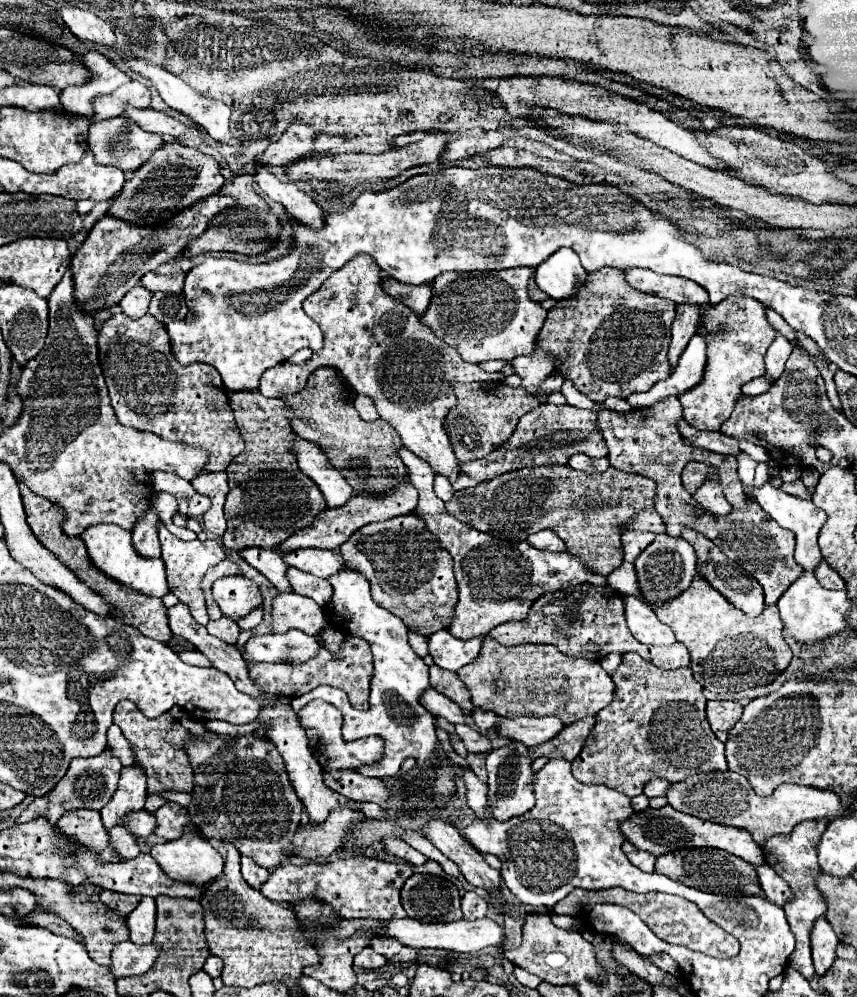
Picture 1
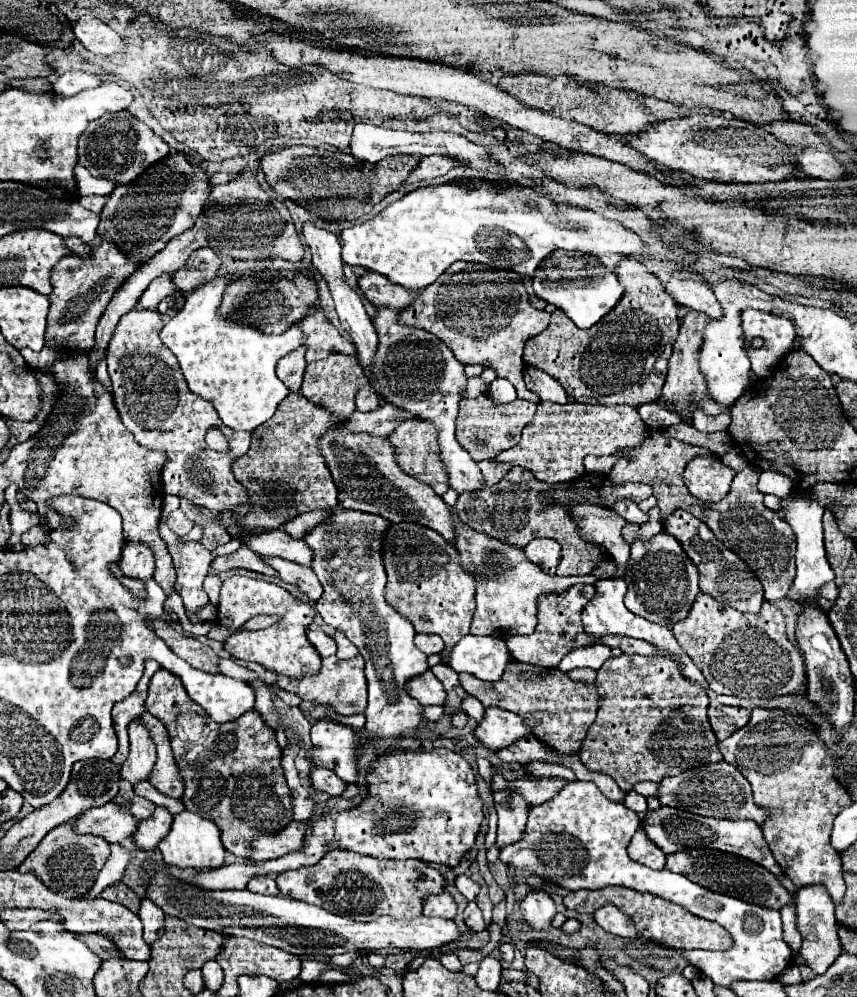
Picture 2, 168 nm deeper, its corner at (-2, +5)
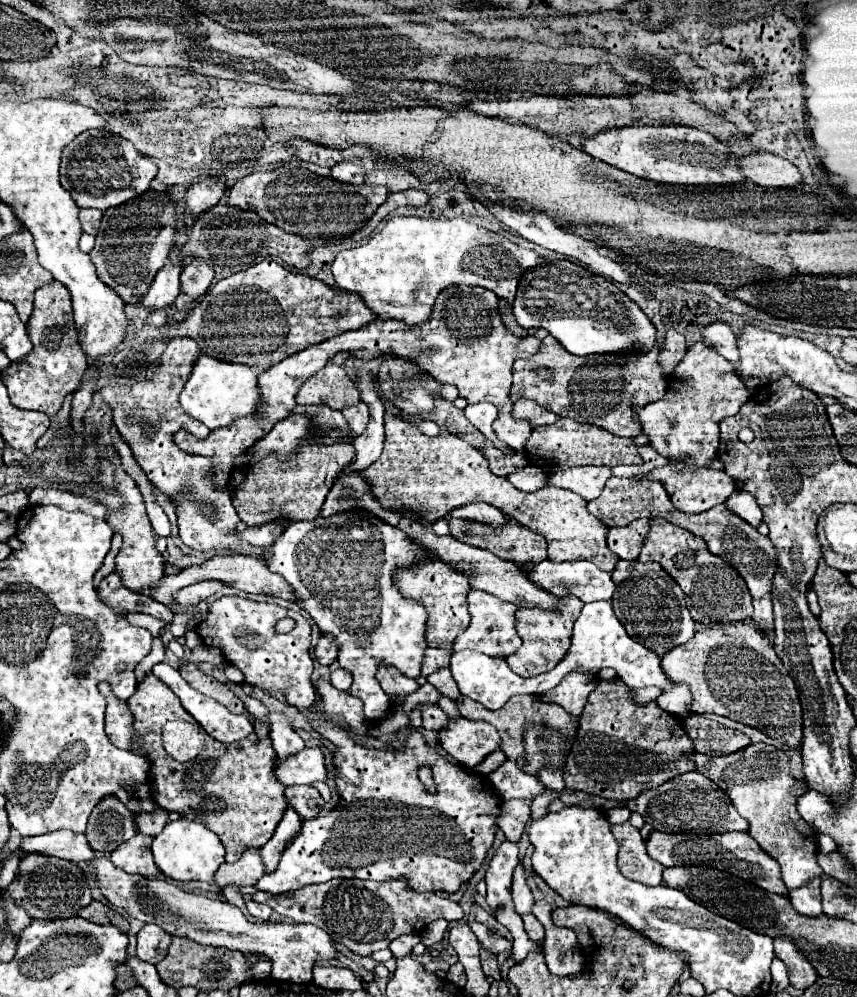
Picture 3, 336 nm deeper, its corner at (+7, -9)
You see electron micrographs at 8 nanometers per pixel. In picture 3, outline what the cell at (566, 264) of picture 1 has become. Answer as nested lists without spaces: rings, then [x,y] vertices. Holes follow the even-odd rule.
[[[569,260],[543,262],[523,272],[513,302],[513,314],[521,328],[545,328],[575,356],[649,352],[657,342],[657,330],[645,312],[605,276],[589,272]]]

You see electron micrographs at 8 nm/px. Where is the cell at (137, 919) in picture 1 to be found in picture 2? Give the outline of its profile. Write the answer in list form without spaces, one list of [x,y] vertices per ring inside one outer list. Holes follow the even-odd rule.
[[[144,898],[138,916],[144,924],[144,940],[148,944],[156,942],[164,932],[164,912],[160,910],[160,906],[156,906],[150,898]]]

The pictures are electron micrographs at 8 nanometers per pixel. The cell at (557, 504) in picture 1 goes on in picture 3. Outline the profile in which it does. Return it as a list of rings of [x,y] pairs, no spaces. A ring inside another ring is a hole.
[[[449,518],[449,528],[451,528],[451,534],[465,542],[465,544],[471,544],[471,546],[477,546],[477,548],[485,548],[489,552],[493,552],[495,556],[499,556],[501,560],[509,560],[509,562],[515,562],[515,564],[525,564],[525,562],[541,562],[547,558],[547,544],[545,540],[519,526],[515,520],[507,520],[505,526],[501,528],[491,528],[487,524],[479,524],[479,522],[473,522],[473,520],[461,520],[461,518]]]

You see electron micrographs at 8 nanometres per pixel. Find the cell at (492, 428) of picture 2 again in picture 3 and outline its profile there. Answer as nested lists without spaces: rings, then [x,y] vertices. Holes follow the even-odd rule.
[[[485,440],[485,442],[487,442],[487,446],[485,446],[481,452],[483,452],[483,456],[487,458],[489,468],[491,468],[491,472],[493,472],[495,476],[507,478],[509,474],[513,474],[513,472],[517,472],[517,470],[521,470],[523,466],[529,464],[529,458],[527,458],[525,454],[515,452],[513,456],[505,456],[505,454],[499,452],[489,440]]]

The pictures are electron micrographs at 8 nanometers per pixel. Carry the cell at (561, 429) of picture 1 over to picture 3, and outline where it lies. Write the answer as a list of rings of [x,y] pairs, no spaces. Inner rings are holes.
[[[559,418],[551,426],[539,426],[527,440],[527,456],[545,466],[547,474],[573,468],[573,466],[619,466],[619,464],[643,464],[631,438],[619,438],[593,424],[579,424],[571,418]]]

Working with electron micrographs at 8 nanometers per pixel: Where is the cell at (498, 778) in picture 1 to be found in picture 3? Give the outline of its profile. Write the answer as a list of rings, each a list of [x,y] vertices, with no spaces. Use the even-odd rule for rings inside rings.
[[[503,842],[501,848],[497,850],[497,854],[493,856],[489,868],[487,868],[487,876],[485,876],[485,882],[487,882],[487,904],[489,908],[493,910],[493,916],[495,920],[505,926],[511,934],[513,934],[513,958],[515,958],[515,963],[520,964],[523,961],[523,958],[531,952],[531,950],[537,950],[539,944],[531,942],[529,936],[525,934],[525,928],[523,928],[523,920],[521,916],[517,916],[517,910],[513,908],[513,900],[511,900],[511,878],[513,878],[513,870],[515,866],[519,864],[519,848],[517,844],[513,842]]]

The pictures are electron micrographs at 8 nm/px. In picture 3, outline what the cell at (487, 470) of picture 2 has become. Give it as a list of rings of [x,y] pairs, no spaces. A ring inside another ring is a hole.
[[[527,464],[521,472],[511,474],[509,480],[519,490],[535,492],[535,490],[541,490],[547,484],[547,474],[541,472],[541,468],[537,468],[535,464]]]

